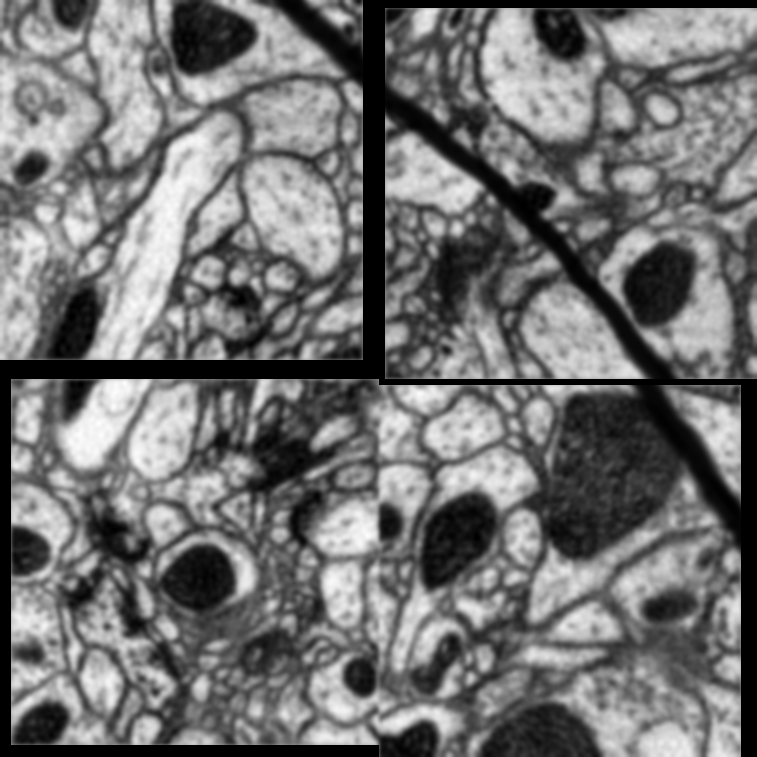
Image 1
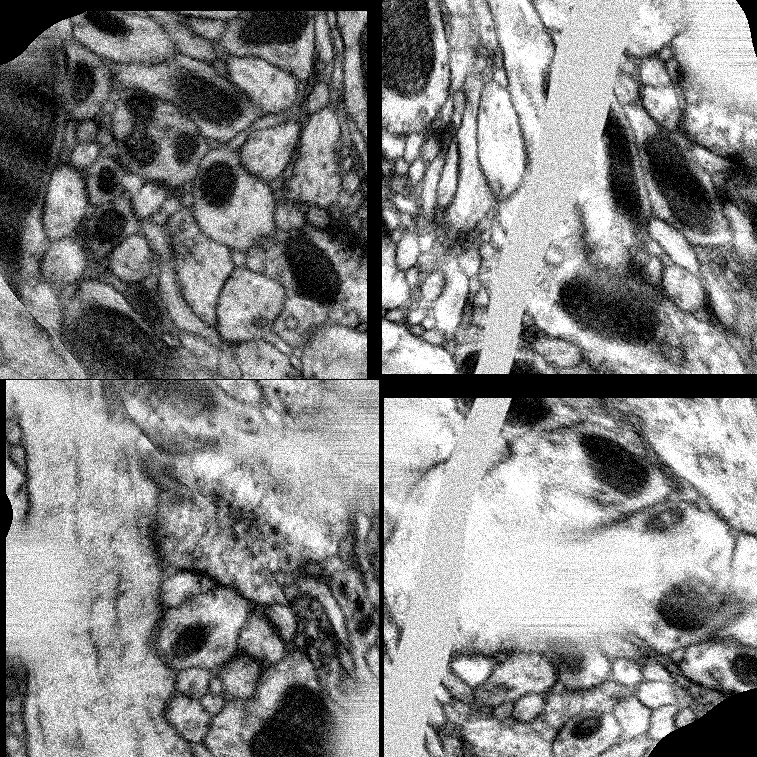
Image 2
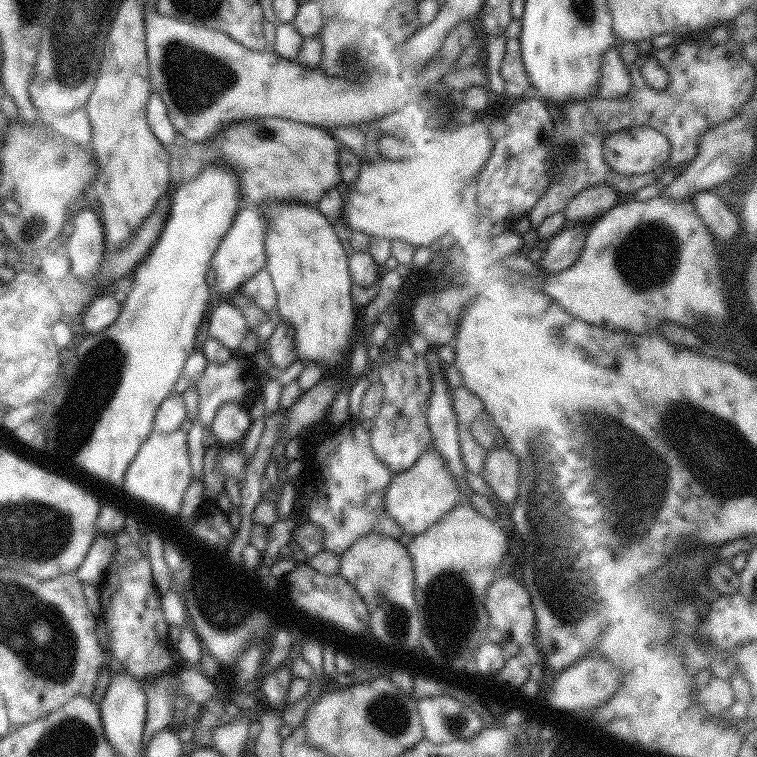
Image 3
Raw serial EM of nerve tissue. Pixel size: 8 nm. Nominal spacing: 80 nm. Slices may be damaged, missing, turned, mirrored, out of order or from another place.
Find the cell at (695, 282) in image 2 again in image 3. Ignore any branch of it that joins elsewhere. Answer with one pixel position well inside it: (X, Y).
(101, 314)

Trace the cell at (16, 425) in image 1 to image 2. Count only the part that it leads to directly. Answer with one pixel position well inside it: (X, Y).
(662, 105)

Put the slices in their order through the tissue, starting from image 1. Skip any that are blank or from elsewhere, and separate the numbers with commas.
1, 3, 2

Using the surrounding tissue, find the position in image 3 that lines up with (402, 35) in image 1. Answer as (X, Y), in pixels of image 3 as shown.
(444, 8)

